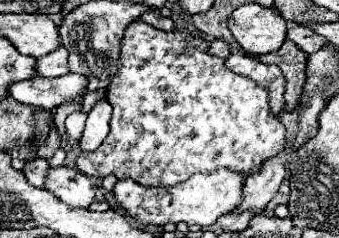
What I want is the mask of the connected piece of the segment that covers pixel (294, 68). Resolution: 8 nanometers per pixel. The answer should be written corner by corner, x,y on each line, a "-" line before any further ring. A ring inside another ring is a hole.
284,41
276,53
256,55
256,59
262,63
274,63
282,69
282,73
286,77
284,103
286,103
286,111
292,111
298,105
298,97
300,97
304,81
306,81
306,77
304,77
306,53
300,51
292,41

